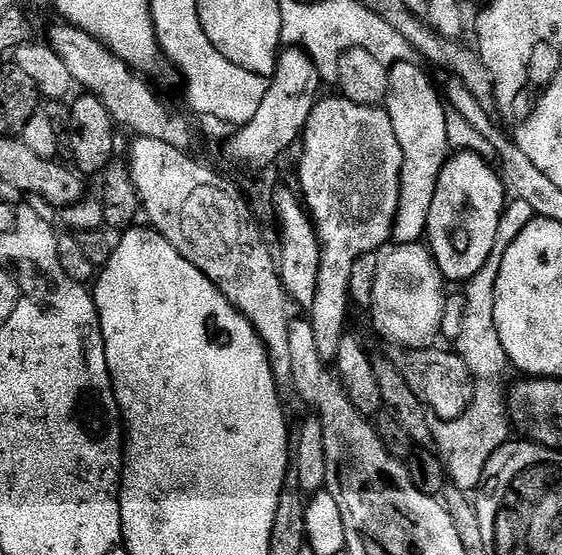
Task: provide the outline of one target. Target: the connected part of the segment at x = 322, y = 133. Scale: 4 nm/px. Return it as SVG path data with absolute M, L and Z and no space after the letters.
M341 94L319 99L306 123L306 131L300 141L302 161L298 164L298 178L302 182L300 196L304 201L318 230L322 243L322 261L318 275L316 298L308 310L312 334L316 334L316 346L327 362L337 361L340 342L347 336L346 319L350 316L352 301L350 283L352 266L361 256L377 253L391 243L394 234L394 219L400 202L402 181L402 151L396 142L396 130L392 130L392 118L385 107L364 106L347 100Z

